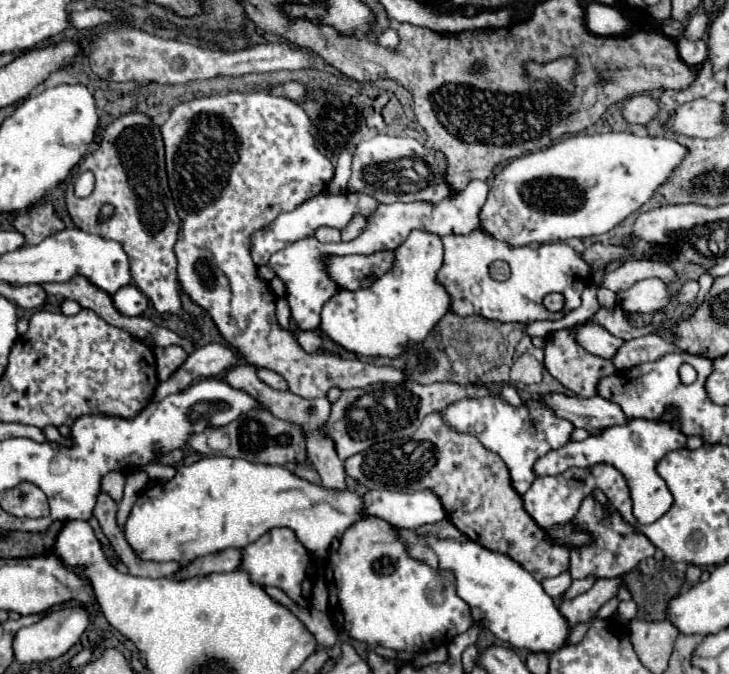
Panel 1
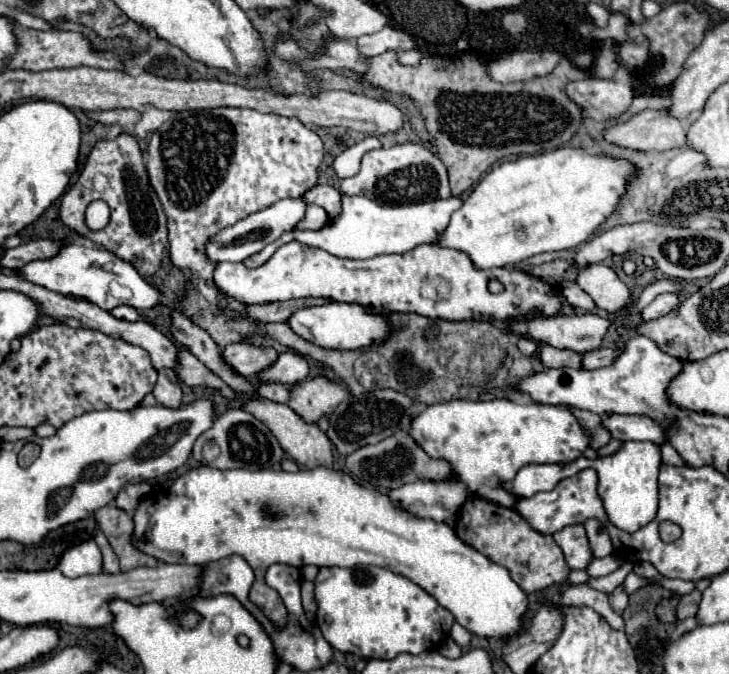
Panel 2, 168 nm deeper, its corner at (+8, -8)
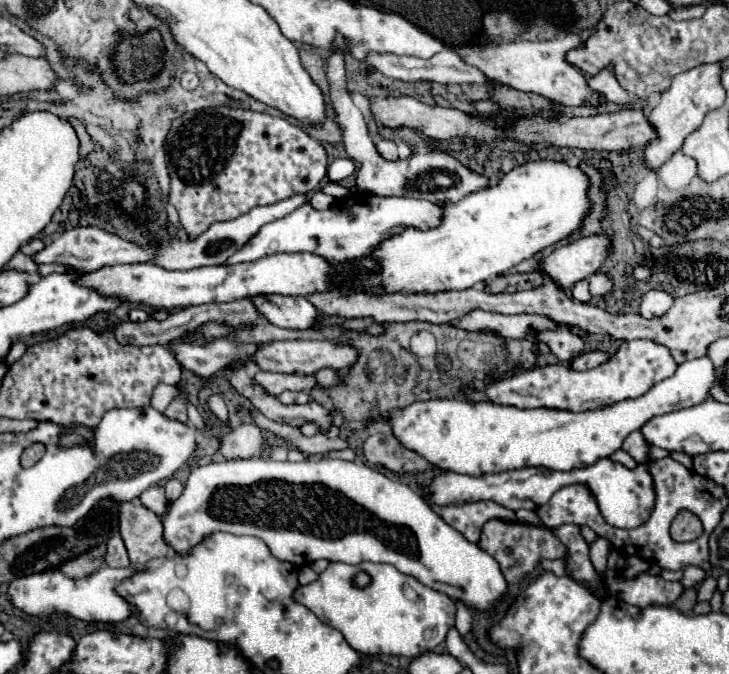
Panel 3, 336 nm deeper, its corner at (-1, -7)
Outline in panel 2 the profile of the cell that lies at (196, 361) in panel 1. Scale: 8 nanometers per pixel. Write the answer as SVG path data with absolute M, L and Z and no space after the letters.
M231 343L221 349L221 357L237 375L247 377L273 365L277 359L277 351L271 347L259 349L245 343Z

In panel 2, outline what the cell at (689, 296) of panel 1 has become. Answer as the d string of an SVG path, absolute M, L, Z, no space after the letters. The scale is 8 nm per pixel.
M663 293L659 295L651 305L647 305L643 309L643 319L645 321L653 321L653 319L659 319L659 317L665 317L669 315L671 311L675 311L679 307L679 295L671 295L671 293Z

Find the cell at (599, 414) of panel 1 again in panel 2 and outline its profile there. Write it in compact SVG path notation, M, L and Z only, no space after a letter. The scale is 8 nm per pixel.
M607 415L603 427L619 441L653 441L659 445L667 441L659 423L643 415Z

